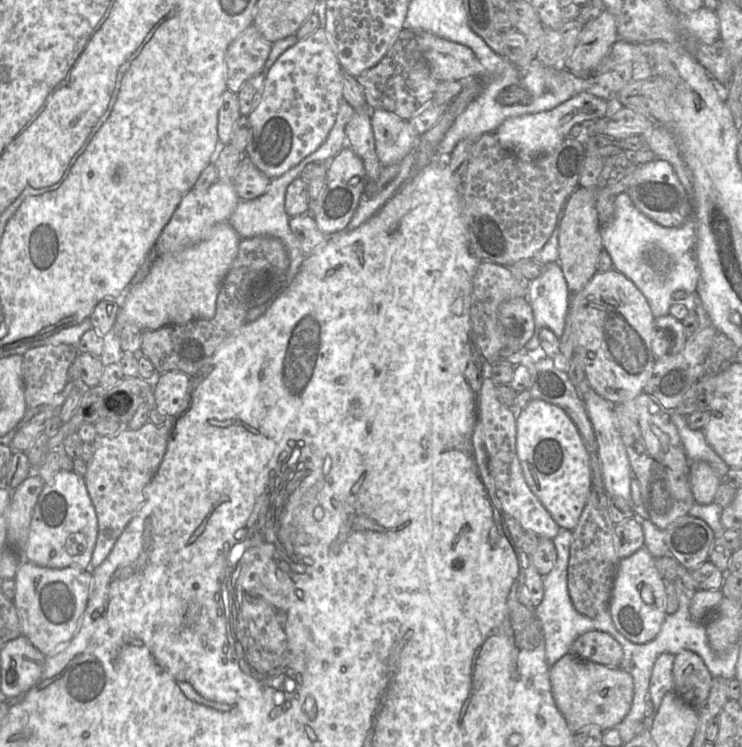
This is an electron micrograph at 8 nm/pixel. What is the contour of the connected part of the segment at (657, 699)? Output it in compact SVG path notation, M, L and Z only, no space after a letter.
M662 653L654 663L649 683L649 696L653 703L651 715L657 714L664 695L673 690L672 668L674 658L674 654Z

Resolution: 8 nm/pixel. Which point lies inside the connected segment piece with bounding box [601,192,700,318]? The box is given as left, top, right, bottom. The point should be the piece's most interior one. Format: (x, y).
(628, 238)

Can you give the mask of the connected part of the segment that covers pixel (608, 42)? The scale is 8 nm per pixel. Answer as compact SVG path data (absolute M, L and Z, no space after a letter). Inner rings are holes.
M606 10L584 26L573 51L565 60L564 68L579 72L593 70L618 39L615 18Z

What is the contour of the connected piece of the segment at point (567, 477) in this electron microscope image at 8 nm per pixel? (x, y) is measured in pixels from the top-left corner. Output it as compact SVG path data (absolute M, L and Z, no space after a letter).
M531 399L524 408L516 412L516 451L530 490L559 527L573 531L578 524L592 485L590 455L574 422L559 406L541 399Z

